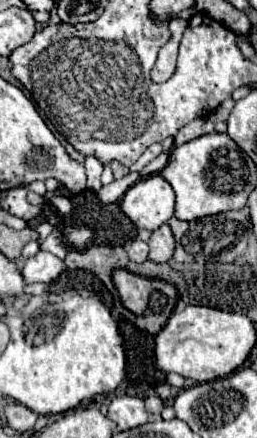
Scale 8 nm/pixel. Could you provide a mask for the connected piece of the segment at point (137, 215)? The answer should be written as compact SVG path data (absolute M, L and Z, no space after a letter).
M161 174L141 178L125 192L121 200L121 210L125 212L125 216L129 216L137 224L137 228L151 232L169 222L173 208L175 192L169 182L161 178Z

